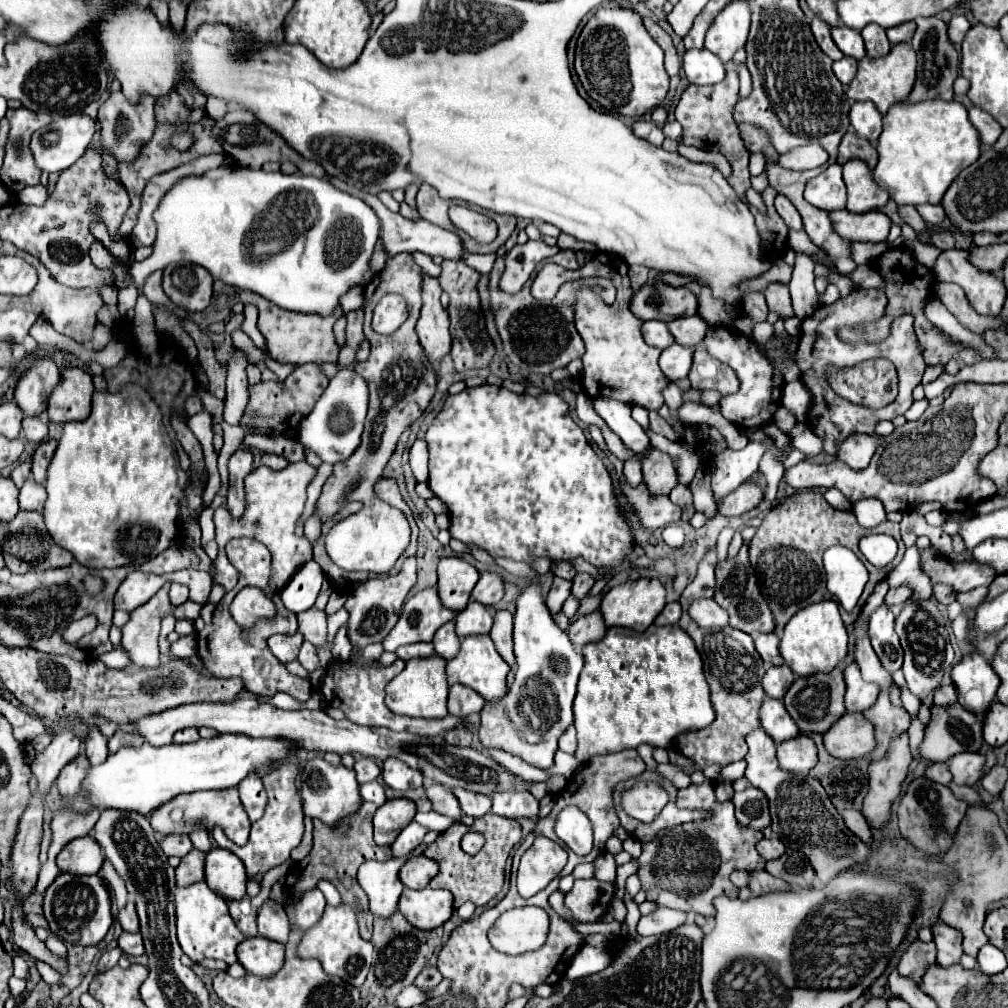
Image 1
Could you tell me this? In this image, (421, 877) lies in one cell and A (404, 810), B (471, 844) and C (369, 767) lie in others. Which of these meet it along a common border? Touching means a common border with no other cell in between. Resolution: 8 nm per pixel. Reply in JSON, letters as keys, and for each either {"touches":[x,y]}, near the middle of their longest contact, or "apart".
{"A":"apart","B":"apart","C":"apart"}

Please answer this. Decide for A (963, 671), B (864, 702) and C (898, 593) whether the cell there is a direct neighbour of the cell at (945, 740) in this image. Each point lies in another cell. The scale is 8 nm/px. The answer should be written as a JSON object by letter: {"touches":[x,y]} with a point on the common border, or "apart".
{"A":{"touches":[968,710]},"B":"apart","C":"apart"}

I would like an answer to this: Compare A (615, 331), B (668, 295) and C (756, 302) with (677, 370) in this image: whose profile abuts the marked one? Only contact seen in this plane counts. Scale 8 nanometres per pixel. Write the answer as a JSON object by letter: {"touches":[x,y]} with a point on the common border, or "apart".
{"A":{"touches":[661,368]},"B":"apart","C":"apart"}

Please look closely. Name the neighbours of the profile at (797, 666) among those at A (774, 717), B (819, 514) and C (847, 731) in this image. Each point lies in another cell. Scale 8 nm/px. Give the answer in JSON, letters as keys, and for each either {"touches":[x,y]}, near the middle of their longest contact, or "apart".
{"A":"apart","B":{"touches":[802,609]},"C":"apart"}

